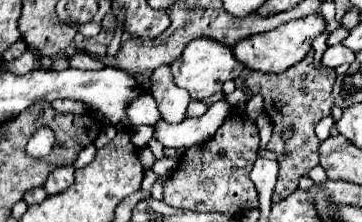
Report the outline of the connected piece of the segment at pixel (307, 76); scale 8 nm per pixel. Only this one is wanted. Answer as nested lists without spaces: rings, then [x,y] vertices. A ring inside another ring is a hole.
[[[314,49],[302,59],[296,67],[282,75],[256,75],[252,83],[246,83],[246,89],[252,95],[262,95],[264,97],[264,111],[270,115],[274,123],[272,139],[270,139],[270,149],[278,153],[278,183],[272,195],[272,201],[282,201],[290,193],[298,189],[298,179],[302,175],[308,175],[312,167],[318,165],[318,153],[314,149],[318,147],[318,139],[314,135],[314,125],[322,119],[328,117],[332,111],[332,85],[336,79],[336,71],[330,67],[316,67],[314,65]],[[292,125],[294,135],[288,141],[280,139],[282,127]]]

